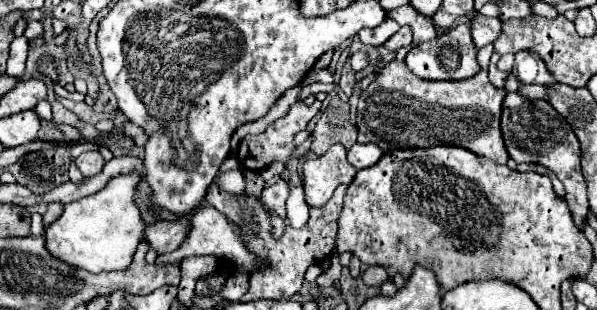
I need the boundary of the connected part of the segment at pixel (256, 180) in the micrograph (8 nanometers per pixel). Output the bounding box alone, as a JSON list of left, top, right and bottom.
[242,170,264,196]

